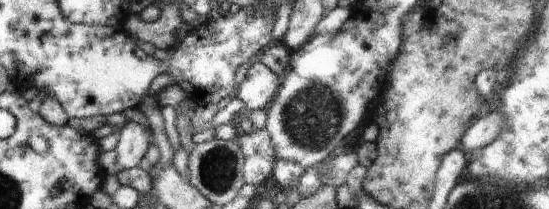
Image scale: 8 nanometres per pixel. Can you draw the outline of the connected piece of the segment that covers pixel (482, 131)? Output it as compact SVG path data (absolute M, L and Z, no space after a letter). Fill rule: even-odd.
M496 112L486 114L486 116L474 120L474 122L470 124L470 128L468 128L468 130L464 132L464 136L462 136L462 146L464 146L464 150L474 152L474 150L484 148L486 144L490 144L490 142L492 142L494 138L498 138L498 134L502 132L502 128L504 128L502 122L504 122L504 118L502 118L500 114L496 114Z

